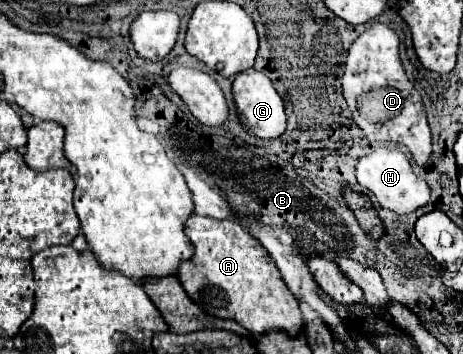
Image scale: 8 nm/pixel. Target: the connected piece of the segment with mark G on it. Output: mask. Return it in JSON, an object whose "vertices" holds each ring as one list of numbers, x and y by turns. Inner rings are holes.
{"vertices":[[253,68,239,72,233,80,233,96,235,96,239,120,249,134,255,134,259,138,277,138,283,134,283,130,285,130,285,106,283,106,281,96,277,94,273,82,265,76,265,72,259,72]]}

